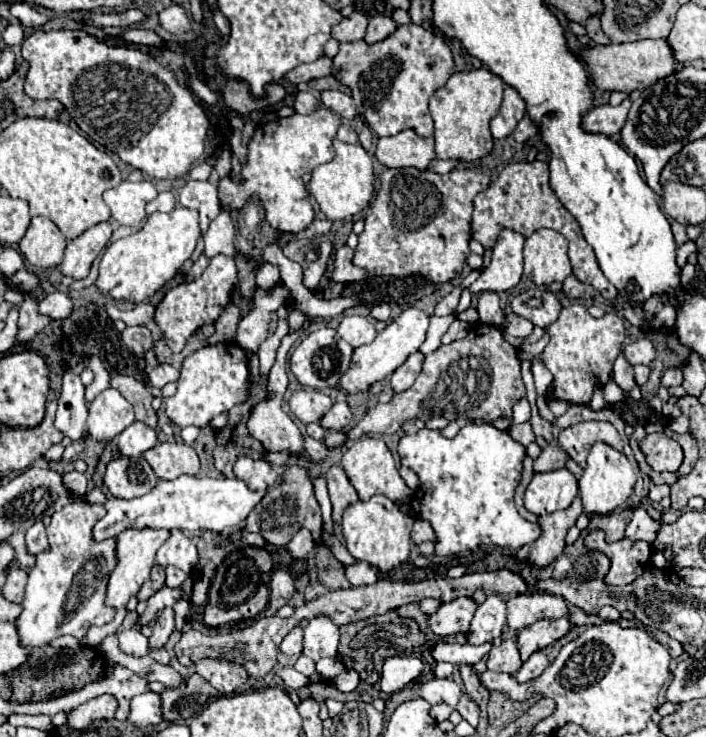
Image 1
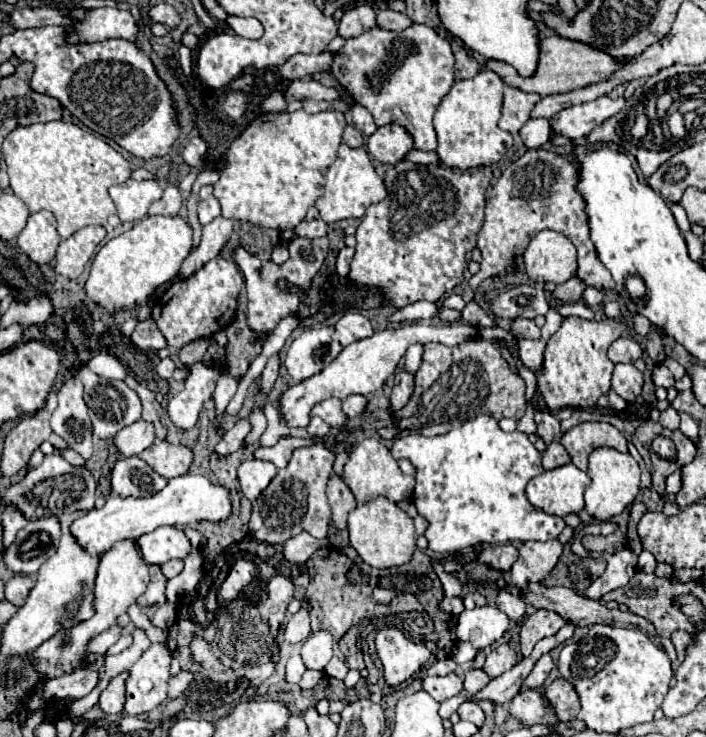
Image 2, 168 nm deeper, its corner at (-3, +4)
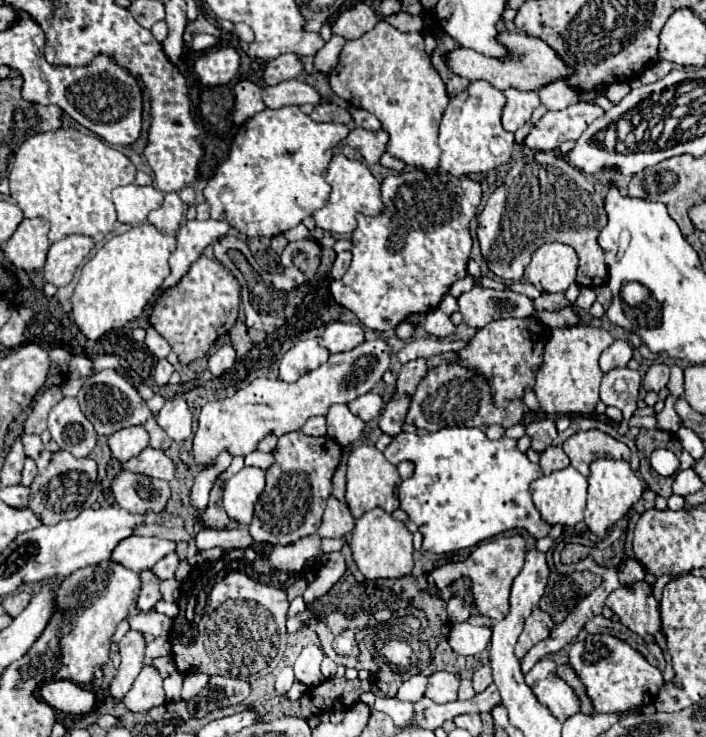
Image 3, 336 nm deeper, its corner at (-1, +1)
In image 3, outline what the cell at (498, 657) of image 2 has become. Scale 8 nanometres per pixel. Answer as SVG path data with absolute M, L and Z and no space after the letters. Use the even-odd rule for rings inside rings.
M481 667L481 669L477 669L475 673L473 673L473 689L475 689L475 693L481 693L481 691L485 691L491 683L493 683L493 675L491 675L491 667Z

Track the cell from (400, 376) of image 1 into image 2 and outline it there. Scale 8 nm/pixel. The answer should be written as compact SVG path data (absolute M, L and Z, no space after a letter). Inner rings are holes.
M403 368L395 374L395 384L393 384L393 394L391 394L391 410L399 410L407 404L409 396L413 394L413 374L405 372Z

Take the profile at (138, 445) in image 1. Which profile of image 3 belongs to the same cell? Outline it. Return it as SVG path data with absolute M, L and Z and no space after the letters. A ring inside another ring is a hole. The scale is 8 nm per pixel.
M137 425L137 427L119 429L117 433L113 433L109 437L107 443L109 443L109 449L111 449L113 457L119 459L121 463L125 463L131 457L139 455L149 445L149 435L141 425Z

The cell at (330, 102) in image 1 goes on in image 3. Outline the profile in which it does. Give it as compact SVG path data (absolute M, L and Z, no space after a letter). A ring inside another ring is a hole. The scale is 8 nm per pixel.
M297 79L277 83L275 87L265 85L261 89L261 95L263 95L263 103L269 109L281 109L287 105L305 105L305 103L317 105L321 101L319 93L311 85Z

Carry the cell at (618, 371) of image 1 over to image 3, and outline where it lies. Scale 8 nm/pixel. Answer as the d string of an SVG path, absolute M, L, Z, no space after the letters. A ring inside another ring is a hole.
M627 367L611 369L603 375L601 381L601 401L605 405L617 407L623 413L623 420L618 425L618 433L624 435L629 429L629 419L637 409L641 375L639 371L631 371Z

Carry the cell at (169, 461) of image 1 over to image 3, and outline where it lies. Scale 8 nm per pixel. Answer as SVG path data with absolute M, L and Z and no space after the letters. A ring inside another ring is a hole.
M153 447L143 449L137 457L123 463L123 469L141 473L153 479L163 479L163 481L171 481L175 475L173 461L161 449L153 449Z

